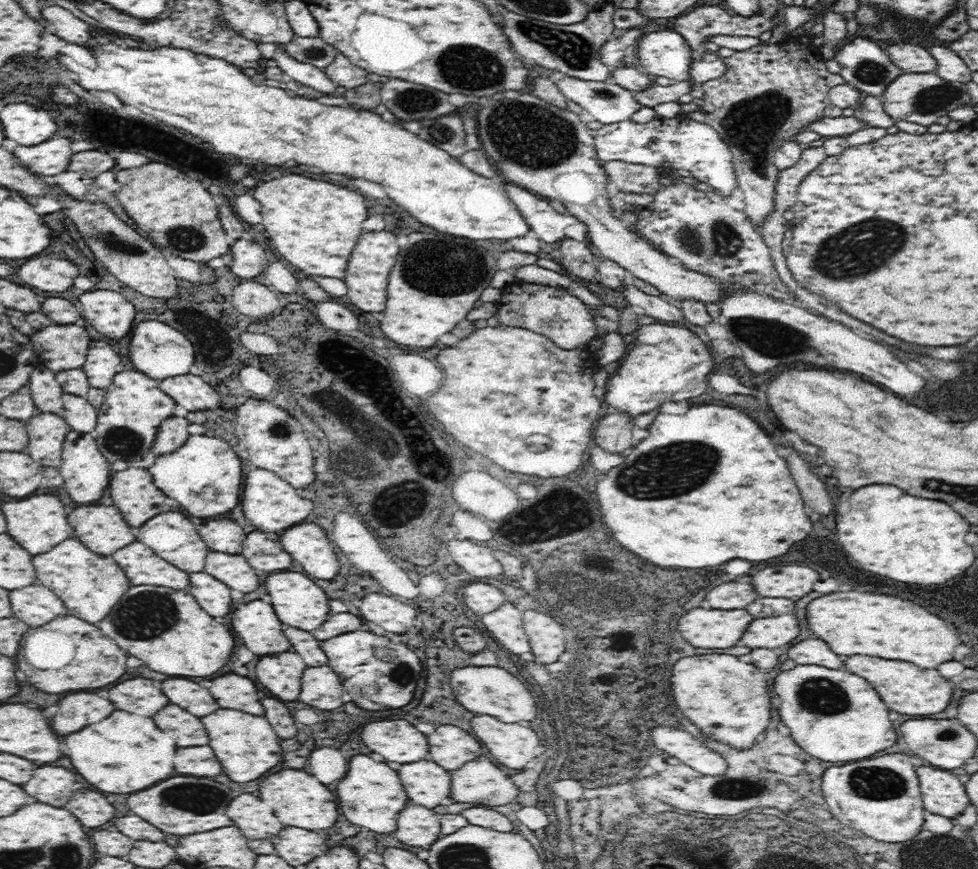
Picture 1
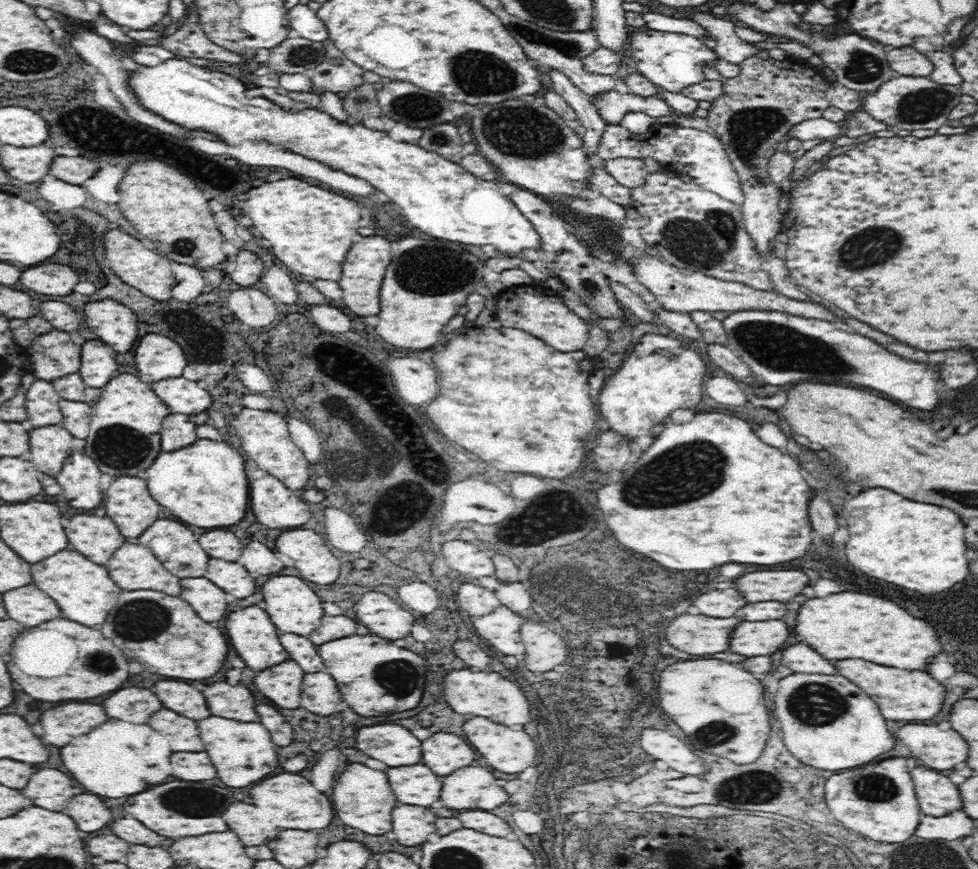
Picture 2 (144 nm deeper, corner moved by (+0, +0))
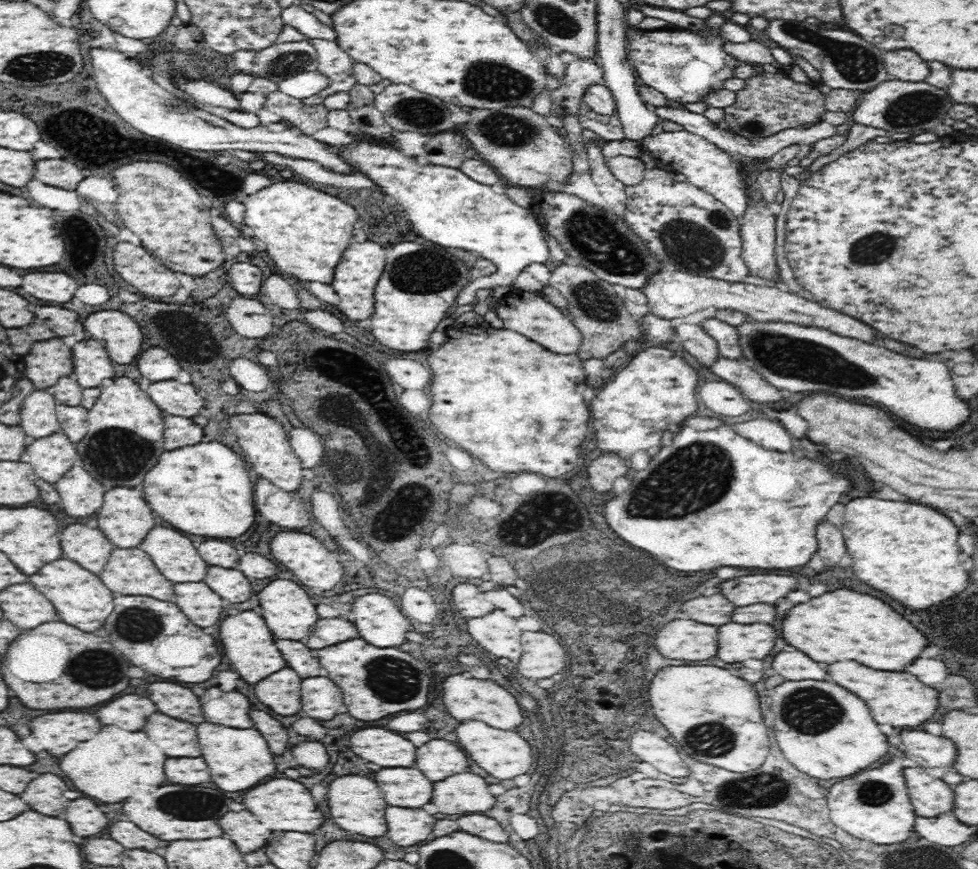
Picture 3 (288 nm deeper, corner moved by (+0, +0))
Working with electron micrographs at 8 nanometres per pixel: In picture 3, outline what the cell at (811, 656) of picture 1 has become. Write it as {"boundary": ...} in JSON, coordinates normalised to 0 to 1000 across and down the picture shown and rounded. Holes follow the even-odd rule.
{"boundary":[[[818,748],[793,753],[789,769],[802,783],[845,783],[847,771],[843,764],[832,762]]]}

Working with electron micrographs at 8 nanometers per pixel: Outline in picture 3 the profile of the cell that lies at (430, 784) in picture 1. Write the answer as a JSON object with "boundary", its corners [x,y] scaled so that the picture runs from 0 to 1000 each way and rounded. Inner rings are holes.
{"boundary":[[[391,884],[382,898],[397,928],[429,930],[442,918],[442,900],[423,884]]]}

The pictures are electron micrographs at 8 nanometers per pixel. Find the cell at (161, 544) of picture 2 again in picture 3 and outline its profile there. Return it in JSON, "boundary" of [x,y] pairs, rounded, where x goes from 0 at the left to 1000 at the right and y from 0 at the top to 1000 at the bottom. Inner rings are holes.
{"boundary":[[[160,605],[145,621],[143,631],[157,644],[160,654],[174,667],[176,672],[190,670],[209,670],[213,663],[213,649],[202,638],[202,631],[190,619],[190,614]]]}

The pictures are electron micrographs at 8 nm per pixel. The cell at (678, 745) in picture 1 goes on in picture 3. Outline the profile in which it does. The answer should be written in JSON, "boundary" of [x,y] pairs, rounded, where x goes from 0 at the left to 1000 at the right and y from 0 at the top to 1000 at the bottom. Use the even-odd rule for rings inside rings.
{"boundary":[[[656,842],[656,847],[644,847],[644,863],[656,875],[671,881],[675,888],[697,895],[703,893],[703,879],[691,865],[687,856],[673,849],[669,842]]]}

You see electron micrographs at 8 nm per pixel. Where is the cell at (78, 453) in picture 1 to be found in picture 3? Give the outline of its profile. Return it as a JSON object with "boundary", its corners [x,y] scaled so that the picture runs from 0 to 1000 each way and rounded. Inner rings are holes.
{"boundary":[[[82,534],[72,539],[67,548],[55,557],[55,562],[61,568],[63,585],[70,594],[94,594],[106,582],[108,562]]]}

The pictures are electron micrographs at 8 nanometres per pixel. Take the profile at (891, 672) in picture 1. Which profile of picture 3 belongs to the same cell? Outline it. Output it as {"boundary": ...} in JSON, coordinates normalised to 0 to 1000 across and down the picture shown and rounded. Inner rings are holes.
{"boundary":[[[861,759],[857,764],[847,766],[847,776],[851,785],[861,787],[861,792],[873,796],[877,803],[885,806],[894,829],[898,833],[910,833],[914,838],[926,838],[926,835],[939,835],[947,829],[951,829],[957,822],[957,815],[961,812],[961,792],[947,789],[937,783],[937,778],[928,773],[902,773],[885,769],[883,764],[877,764],[873,759]]]}

